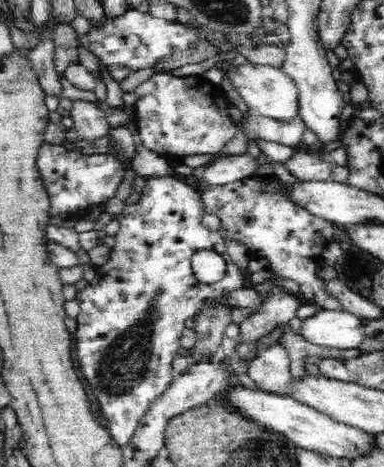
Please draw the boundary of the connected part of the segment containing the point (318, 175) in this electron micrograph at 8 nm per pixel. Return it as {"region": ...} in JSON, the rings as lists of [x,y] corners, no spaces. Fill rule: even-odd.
{"region":[[[295,153],[291,160],[285,164],[285,168],[301,181],[325,181],[333,176],[331,160],[324,161],[317,155],[306,153]]]}

